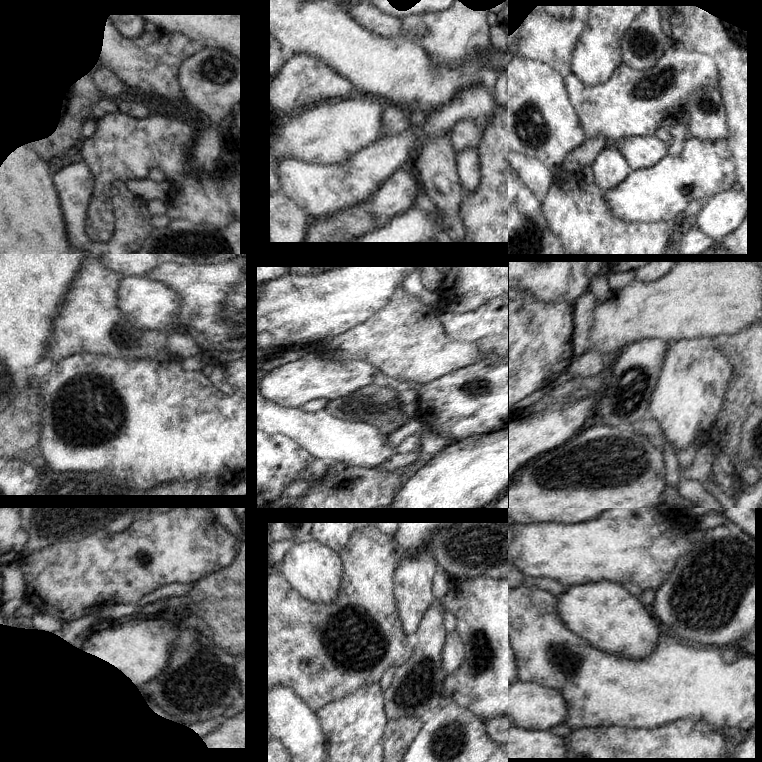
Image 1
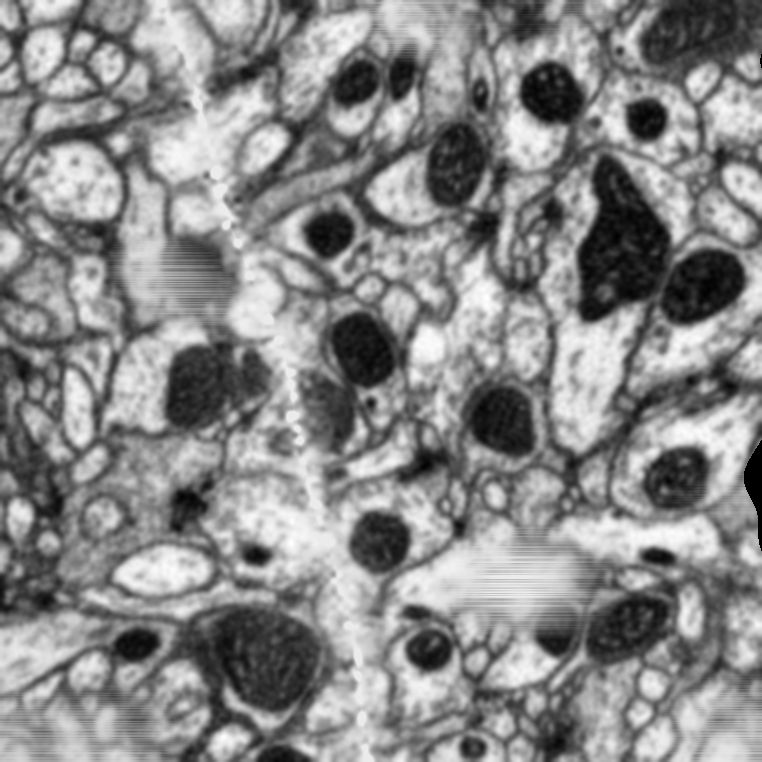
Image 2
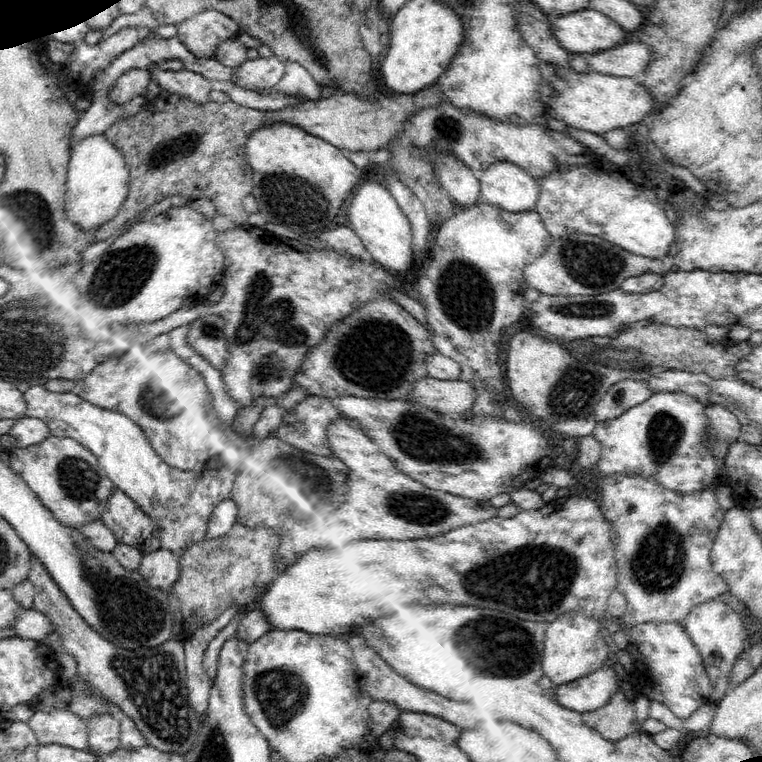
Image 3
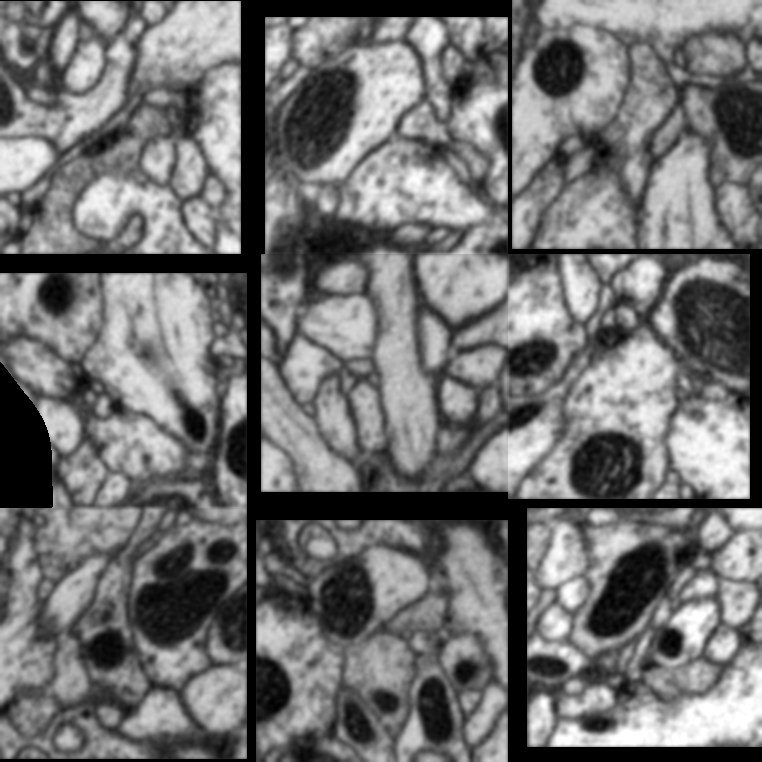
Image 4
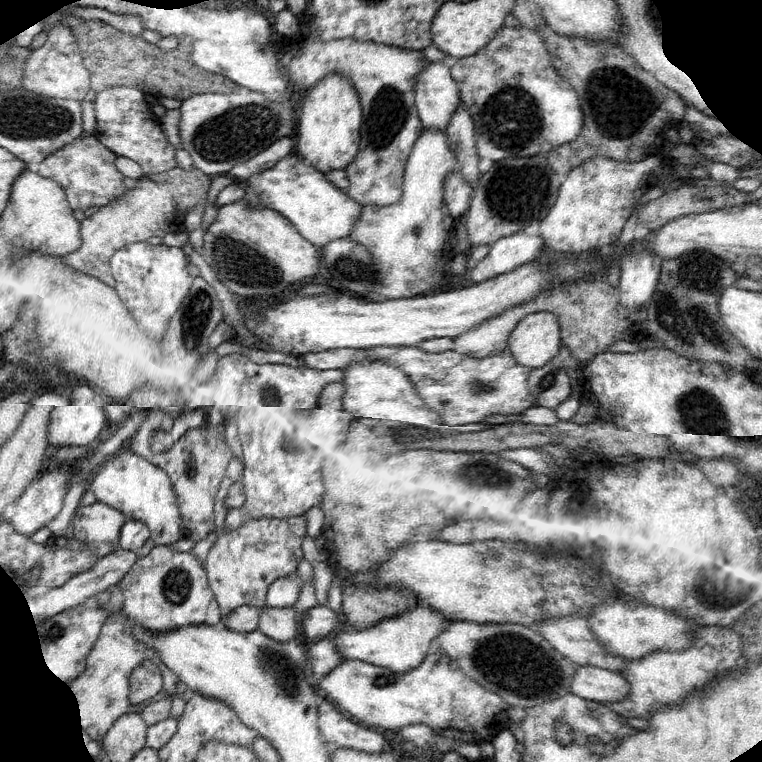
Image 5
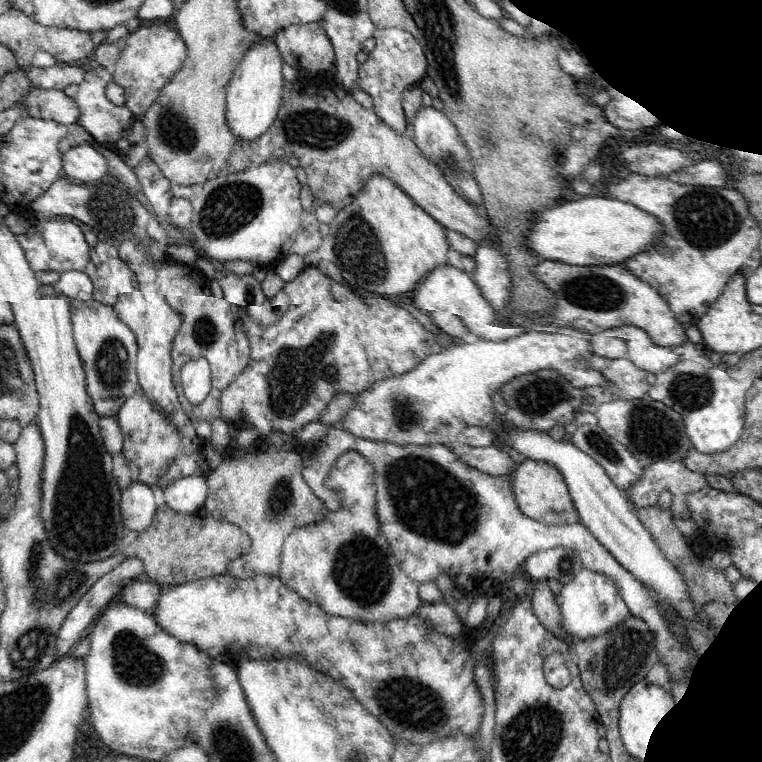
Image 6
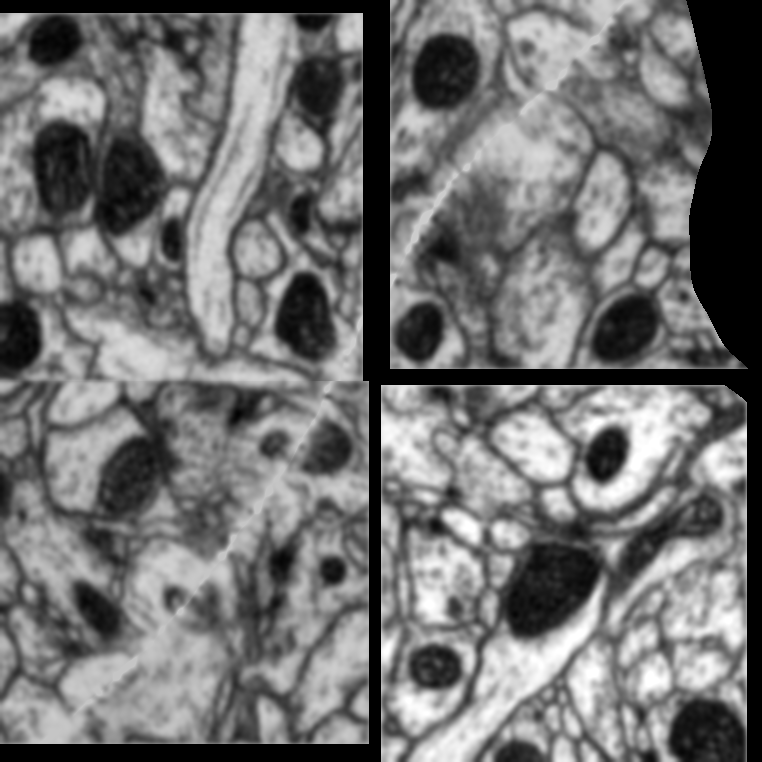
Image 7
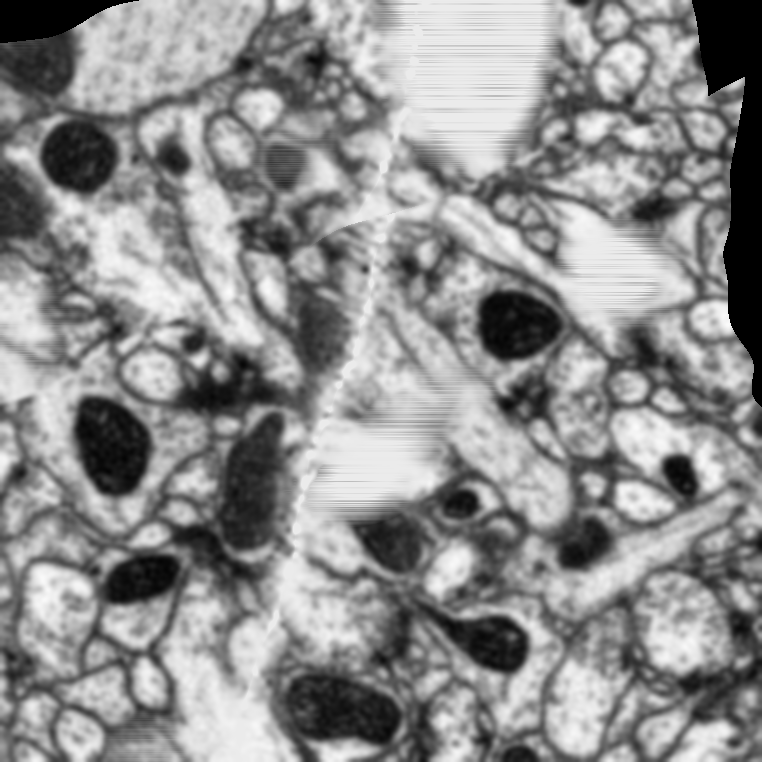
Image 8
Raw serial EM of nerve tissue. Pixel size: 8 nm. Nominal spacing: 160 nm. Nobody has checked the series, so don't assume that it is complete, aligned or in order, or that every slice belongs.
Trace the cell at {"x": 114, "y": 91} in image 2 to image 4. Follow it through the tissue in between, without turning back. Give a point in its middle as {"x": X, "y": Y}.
{"x": 434, "y": 347}

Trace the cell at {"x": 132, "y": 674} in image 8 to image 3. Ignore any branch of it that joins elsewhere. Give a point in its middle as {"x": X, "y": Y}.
{"x": 505, "y": 187}

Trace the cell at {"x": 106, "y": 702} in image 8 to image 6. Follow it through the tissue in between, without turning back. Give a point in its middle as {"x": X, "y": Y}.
{"x": 731, "y": 329}

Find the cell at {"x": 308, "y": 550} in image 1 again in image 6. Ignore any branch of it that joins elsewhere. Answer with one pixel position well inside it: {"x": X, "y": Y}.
{"x": 540, "y": 490}

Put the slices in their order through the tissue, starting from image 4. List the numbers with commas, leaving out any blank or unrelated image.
4, 2, 3, 6, 7, 5, 1, 8

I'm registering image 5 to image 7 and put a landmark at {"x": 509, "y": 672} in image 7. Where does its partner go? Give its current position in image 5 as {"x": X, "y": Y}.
{"x": 188, "y": 651}

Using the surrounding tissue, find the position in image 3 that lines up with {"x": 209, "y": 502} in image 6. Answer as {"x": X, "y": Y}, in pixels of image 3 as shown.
{"x": 230, "y": 517}

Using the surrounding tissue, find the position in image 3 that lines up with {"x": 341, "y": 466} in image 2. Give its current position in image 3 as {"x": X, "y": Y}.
{"x": 224, "y": 342}

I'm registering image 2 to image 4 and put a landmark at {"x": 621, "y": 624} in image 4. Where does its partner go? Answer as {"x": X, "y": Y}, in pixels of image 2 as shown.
{"x": 603, "y": 661}

